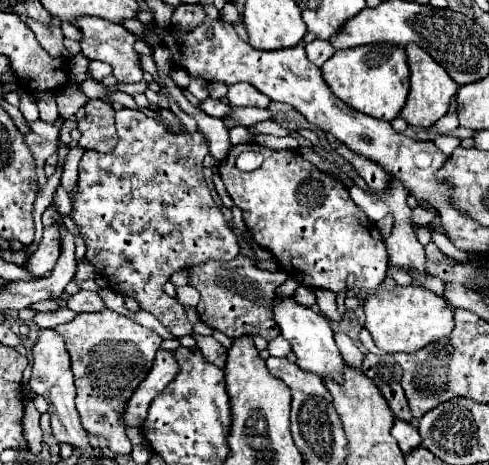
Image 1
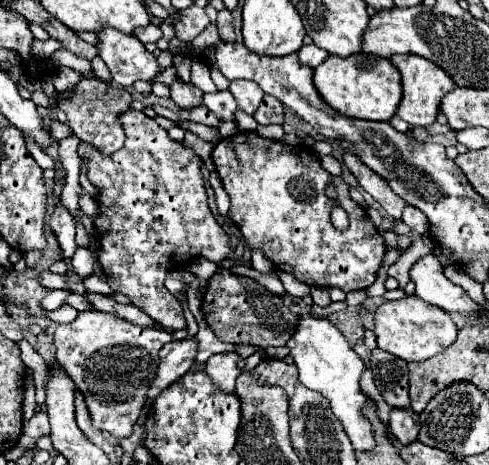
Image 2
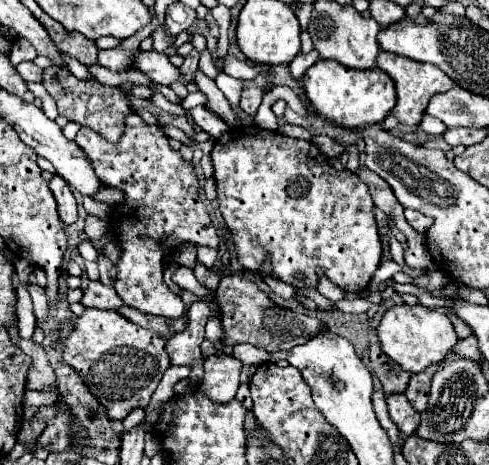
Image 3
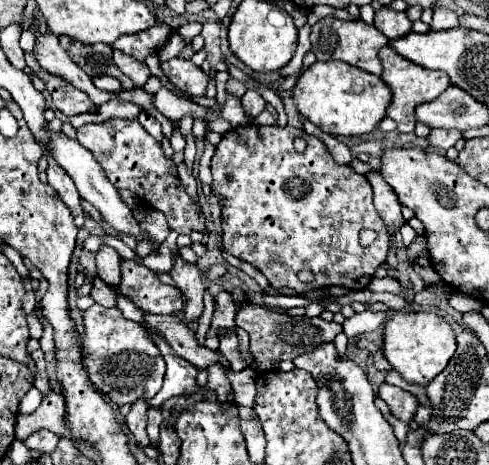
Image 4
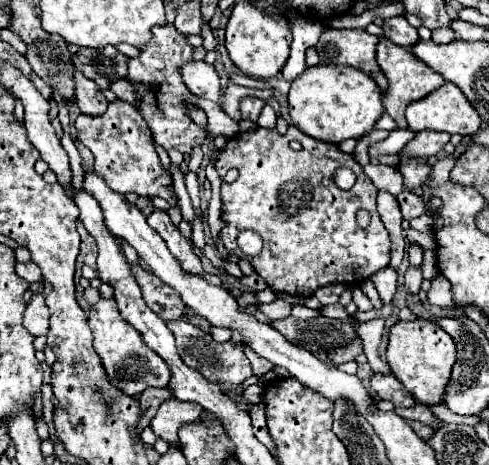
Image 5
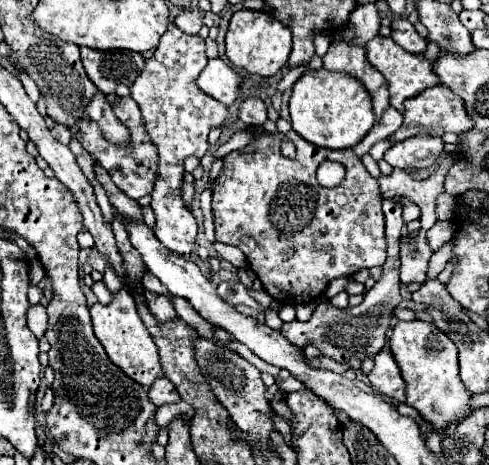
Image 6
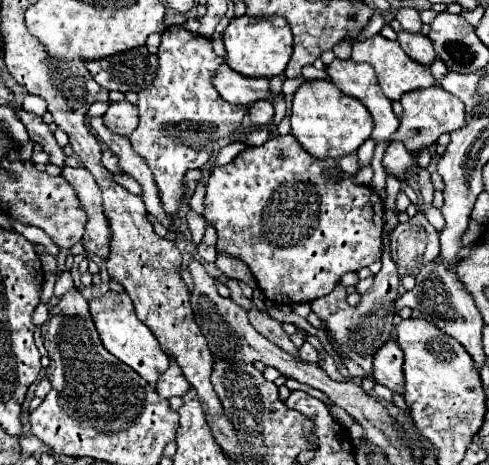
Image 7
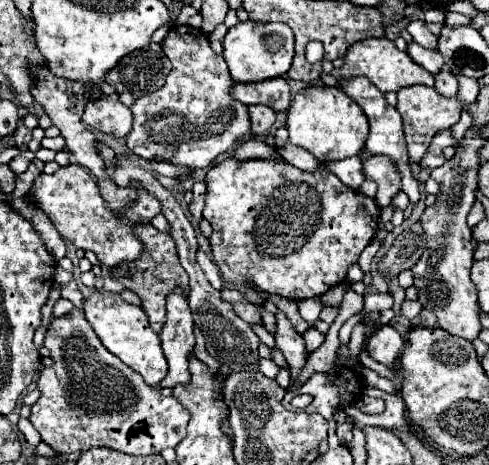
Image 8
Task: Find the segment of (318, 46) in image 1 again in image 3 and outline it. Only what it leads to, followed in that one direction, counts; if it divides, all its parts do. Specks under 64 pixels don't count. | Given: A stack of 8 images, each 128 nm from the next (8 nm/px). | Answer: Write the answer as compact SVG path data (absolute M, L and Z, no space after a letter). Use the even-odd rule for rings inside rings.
M312 50L312 52L308 52L308 54L298 54L298 56L288 64L288 68L290 68L290 72L292 72L294 78L302 78L304 72L306 72L312 64L316 64L318 60L320 60L320 54L316 54L316 52Z

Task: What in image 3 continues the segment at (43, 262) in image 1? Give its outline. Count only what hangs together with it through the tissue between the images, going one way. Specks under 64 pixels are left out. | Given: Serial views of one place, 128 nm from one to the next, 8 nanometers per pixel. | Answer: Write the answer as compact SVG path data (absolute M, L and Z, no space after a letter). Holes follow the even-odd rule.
M54 176L54 178L50 180L50 190L52 190L54 198L56 198L60 220L62 220L66 226L74 224L74 222L78 220L76 198L72 196L72 192L70 192L70 188L68 188L66 180L64 180L64 178L60 178L60 176Z

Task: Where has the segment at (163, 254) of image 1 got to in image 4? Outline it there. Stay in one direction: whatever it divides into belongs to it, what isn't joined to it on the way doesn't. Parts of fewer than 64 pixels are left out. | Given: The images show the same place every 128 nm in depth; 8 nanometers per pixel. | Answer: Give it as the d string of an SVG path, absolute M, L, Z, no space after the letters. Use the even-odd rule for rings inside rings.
M112 118L102 124L84 124L76 130L76 138L84 148L94 154L108 180L116 188L128 188L138 198L146 200L152 208L160 210L166 216L170 230L176 230L178 234L190 234L194 230L202 234L208 232L204 214L200 212L194 198L186 194L184 186L180 184L180 178L176 176L176 164L164 156L160 142L156 142L140 126L138 120ZM122 260L122 282L118 288L148 314L176 314L184 308L182 292L164 286L158 276L138 260Z

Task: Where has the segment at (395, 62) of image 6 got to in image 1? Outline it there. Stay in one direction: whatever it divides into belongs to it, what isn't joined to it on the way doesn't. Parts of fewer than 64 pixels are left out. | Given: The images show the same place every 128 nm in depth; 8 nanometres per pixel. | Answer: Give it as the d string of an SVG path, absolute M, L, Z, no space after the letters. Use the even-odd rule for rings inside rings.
M408 44L406 48L408 54L408 66L410 66L410 96L406 100L406 106L402 108L400 116L410 124L410 126L420 126L420 128L430 128L434 126L450 108L452 96L458 92L458 84L448 76L448 72L432 60L418 44Z

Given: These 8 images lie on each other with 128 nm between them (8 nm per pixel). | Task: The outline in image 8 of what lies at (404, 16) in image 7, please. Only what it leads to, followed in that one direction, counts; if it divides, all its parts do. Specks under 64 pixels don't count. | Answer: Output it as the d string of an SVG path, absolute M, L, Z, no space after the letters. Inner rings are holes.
M410 20L406 30L412 34L414 42L418 42L420 46L424 48L430 48L430 50L436 50L438 46L438 36L434 36L428 28L426 28L426 22L424 20Z

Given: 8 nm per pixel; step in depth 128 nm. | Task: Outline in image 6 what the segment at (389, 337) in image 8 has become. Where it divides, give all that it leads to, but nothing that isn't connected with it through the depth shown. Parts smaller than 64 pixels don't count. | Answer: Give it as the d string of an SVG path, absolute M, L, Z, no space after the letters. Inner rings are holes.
M384 348L382 352L378 352L374 356L374 362L376 366L372 368L372 372L368 374L368 380L370 384L384 396L388 398L394 398L398 402L404 402L406 400L406 384L400 376L400 368L396 366L396 360L392 358L390 350Z

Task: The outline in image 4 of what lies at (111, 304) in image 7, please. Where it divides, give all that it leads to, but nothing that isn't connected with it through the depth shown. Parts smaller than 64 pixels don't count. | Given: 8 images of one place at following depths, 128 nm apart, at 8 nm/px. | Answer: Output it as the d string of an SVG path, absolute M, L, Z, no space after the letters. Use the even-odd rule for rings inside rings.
M100 304L90 306L82 318L84 368L88 370L90 382L116 406L134 404L140 398L150 400L156 396L156 392L160 392L160 384L164 382L164 358L156 352L156 344L152 344L152 338L144 332L144 328L140 328L140 324L132 324L132 320L124 320L118 308L104 308Z

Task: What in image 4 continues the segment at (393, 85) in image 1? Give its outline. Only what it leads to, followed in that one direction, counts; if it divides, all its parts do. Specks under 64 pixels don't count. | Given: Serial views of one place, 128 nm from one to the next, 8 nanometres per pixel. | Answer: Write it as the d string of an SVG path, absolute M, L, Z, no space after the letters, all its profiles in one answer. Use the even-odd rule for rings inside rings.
M316 62L306 68L294 88L294 104L298 112L332 136L358 136L372 132L386 116L392 100L390 88L380 76L358 70L344 62Z

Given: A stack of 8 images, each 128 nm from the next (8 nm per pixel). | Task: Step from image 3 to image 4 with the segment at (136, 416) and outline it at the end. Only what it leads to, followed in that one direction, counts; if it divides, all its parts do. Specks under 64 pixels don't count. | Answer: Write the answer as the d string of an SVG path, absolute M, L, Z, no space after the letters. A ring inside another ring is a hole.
M148 332L150 336L152 336L152 340L154 340L154 344L158 346L158 350L160 350L160 354L162 354L162 358L166 360L166 376L164 376L164 386L162 386L162 390L150 400L149 404L151 406L160 406L164 400L168 400L168 398L172 398L172 396L180 396L180 394L184 394L184 392L206 392L206 400L210 400L210 402L216 402L216 404L220 404L218 400L216 400L216 396L214 396L214 392L210 392L208 388L198 388L196 386L196 376L198 376L198 370L192 366L192 364L188 364L186 360L180 360L180 356L176 356L176 352L172 352L172 348L168 346L168 342L162 338L162 336L156 336L156 334L152 334L152 332Z

